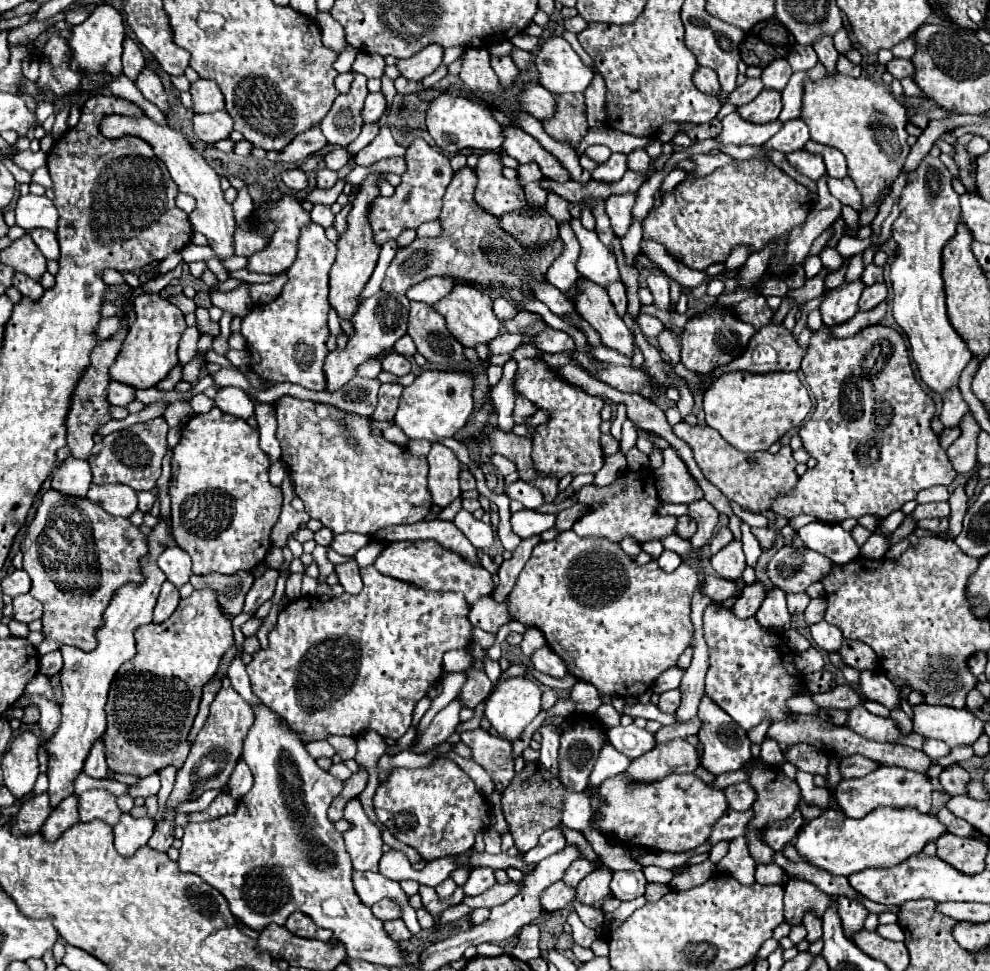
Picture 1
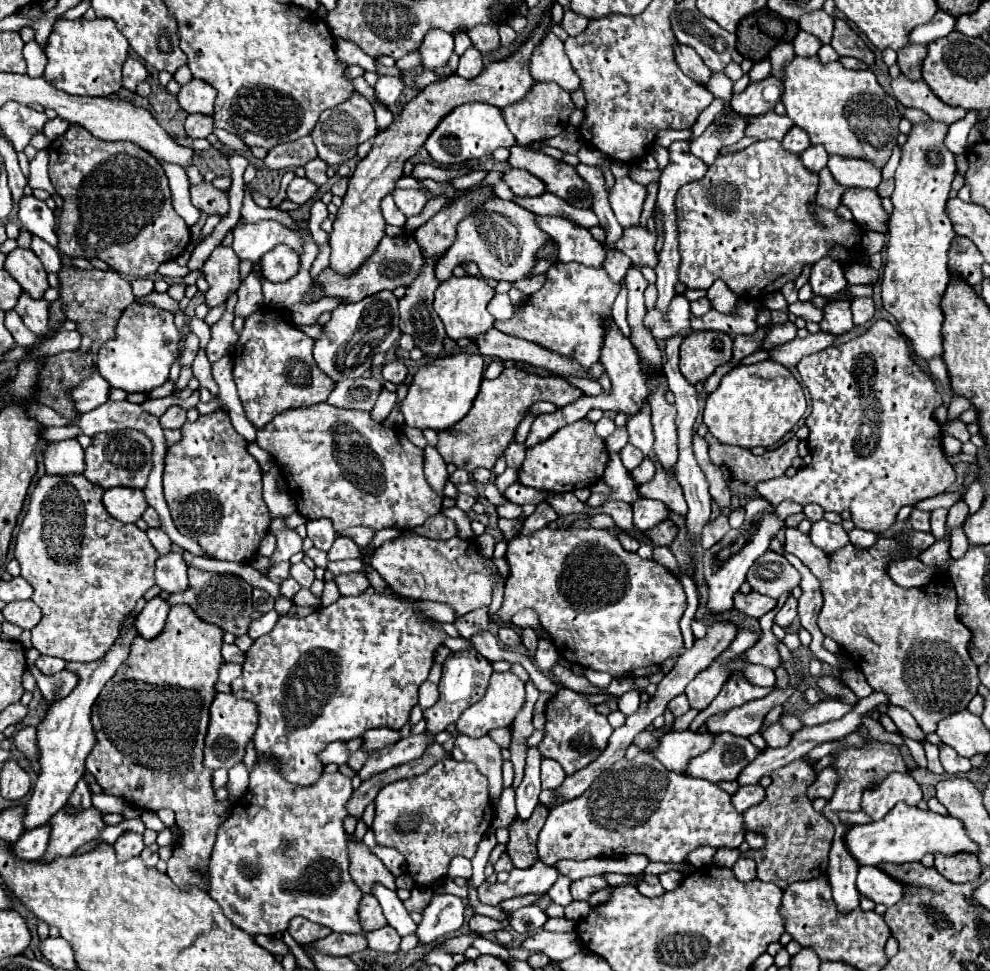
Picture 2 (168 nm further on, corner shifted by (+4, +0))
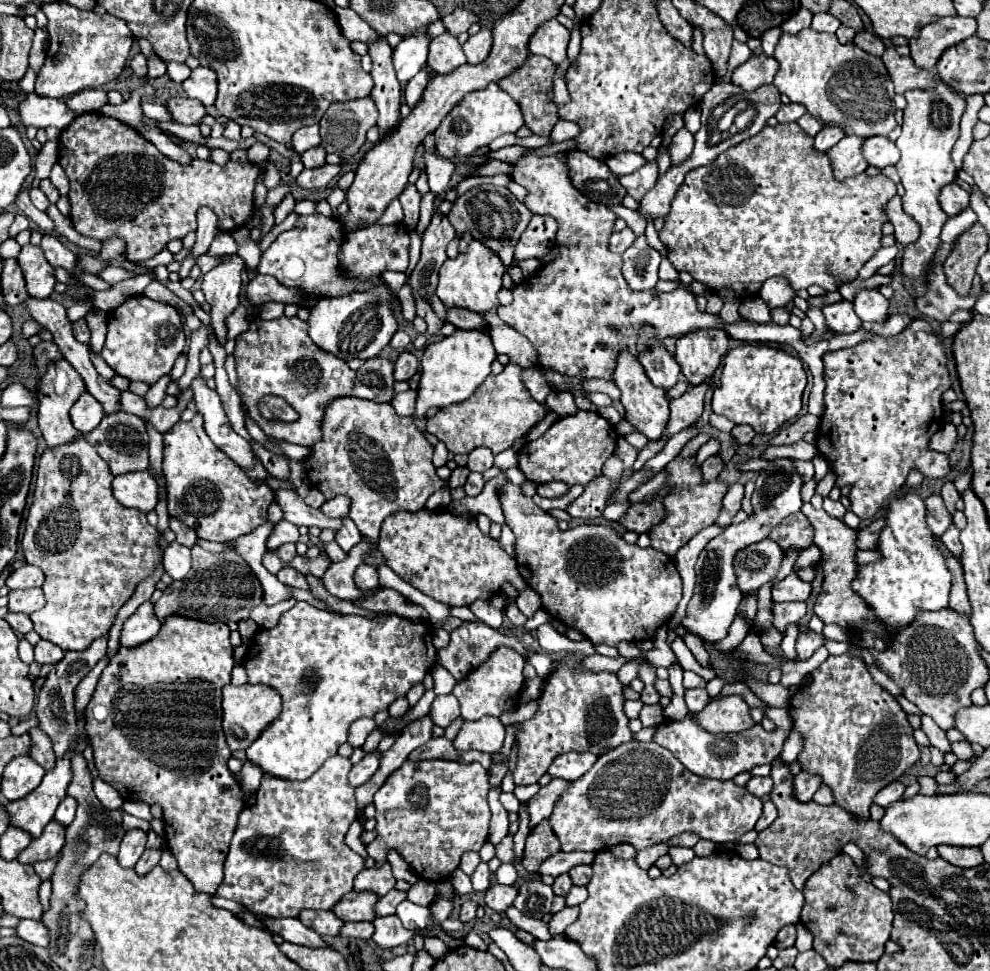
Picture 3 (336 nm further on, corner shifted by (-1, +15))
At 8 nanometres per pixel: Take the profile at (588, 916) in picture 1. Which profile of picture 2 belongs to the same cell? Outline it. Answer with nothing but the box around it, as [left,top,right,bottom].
[548,876,572,906]

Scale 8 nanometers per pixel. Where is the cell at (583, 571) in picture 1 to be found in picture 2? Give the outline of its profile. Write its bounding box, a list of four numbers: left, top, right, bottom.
[500,528,686,678]

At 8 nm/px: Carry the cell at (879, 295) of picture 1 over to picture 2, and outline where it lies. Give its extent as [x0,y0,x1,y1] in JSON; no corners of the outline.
[852,298,874,326]

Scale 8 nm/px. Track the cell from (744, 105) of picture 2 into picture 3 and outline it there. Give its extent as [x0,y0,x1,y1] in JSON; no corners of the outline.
[731,29,897,135]

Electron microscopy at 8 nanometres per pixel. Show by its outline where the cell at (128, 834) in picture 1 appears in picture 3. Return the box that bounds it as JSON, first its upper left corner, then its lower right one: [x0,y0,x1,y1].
[117,829,147,867]

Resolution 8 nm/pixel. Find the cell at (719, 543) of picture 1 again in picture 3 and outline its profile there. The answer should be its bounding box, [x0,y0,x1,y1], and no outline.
[715,483,743,527]

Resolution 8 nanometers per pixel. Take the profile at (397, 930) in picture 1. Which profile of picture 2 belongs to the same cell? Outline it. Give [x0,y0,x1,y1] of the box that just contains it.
[366,926,400,952]

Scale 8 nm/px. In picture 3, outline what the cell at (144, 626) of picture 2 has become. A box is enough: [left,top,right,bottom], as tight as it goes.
[121,601,161,647]

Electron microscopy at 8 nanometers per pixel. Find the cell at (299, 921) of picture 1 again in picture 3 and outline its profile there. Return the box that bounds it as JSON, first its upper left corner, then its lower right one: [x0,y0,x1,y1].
[299,911,343,935]

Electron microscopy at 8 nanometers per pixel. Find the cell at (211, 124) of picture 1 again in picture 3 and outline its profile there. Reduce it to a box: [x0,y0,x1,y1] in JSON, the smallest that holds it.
[167,97,207,125]

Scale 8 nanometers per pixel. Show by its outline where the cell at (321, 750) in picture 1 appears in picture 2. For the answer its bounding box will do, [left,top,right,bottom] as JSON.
[320,742,350,766]

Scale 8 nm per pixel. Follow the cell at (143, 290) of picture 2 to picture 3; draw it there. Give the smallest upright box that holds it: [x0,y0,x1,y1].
[99,265,135,285]

